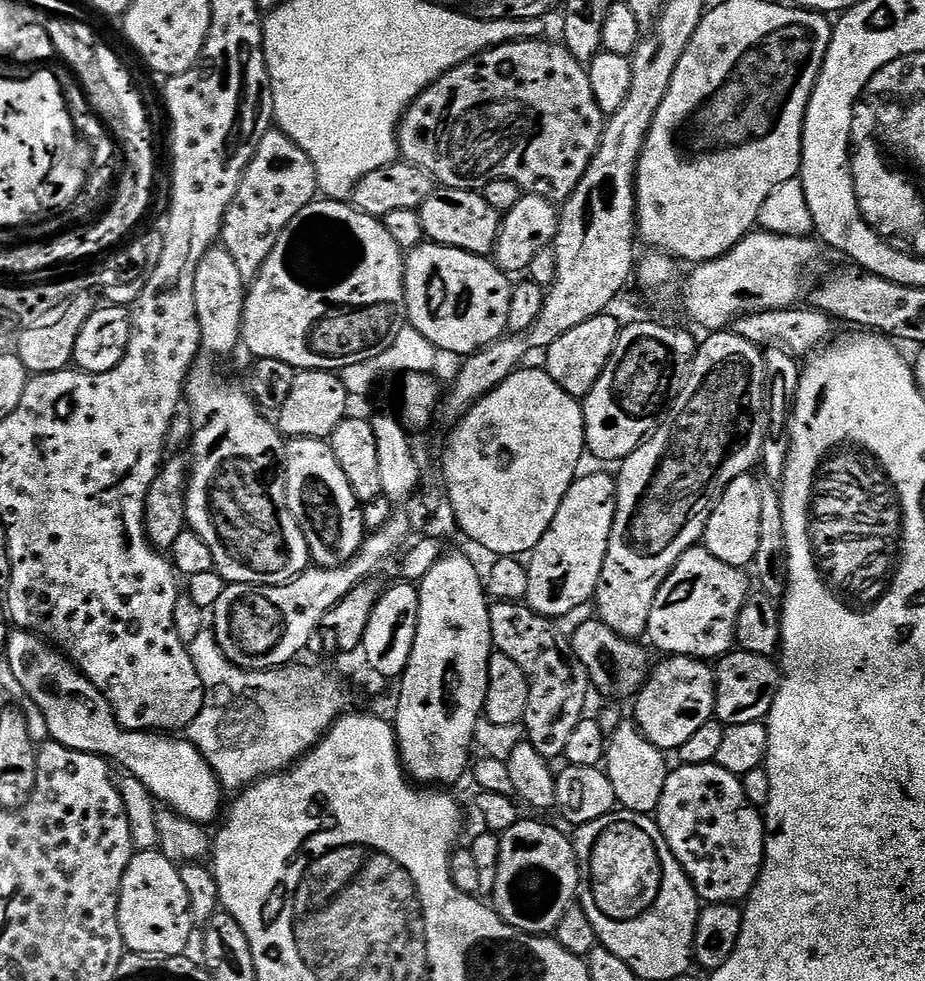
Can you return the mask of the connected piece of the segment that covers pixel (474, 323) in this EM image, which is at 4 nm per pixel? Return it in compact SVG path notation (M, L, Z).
M425 242L407 253L404 262L404 289L408 307L408 324L422 334L441 353L453 352L467 358L480 348L490 346L508 332L510 294L513 281L509 273L496 267L489 257L476 256L461 248L445 248L442 244Z

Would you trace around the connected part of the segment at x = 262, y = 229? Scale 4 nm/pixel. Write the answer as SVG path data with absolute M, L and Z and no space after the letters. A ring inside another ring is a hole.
M270 130L258 142L254 158L248 164L244 177L240 179L238 190L234 194L234 202L226 210L224 220L220 224L219 243L234 258L238 274L246 282L254 281L262 270L266 258L270 258L270 250L274 250L274 242L290 226L290 218L294 218L307 204L317 199L318 185L316 182L316 171L314 162L299 148L286 133L279 130Z

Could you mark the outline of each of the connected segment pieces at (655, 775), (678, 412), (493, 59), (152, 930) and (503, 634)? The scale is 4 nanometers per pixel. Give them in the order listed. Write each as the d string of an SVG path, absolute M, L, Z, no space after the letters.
M622 722L614 729L606 740L606 771L610 778L610 786L614 786L617 805L625 812L655 813L658 802L662 798L662 790L666 786L666 778L670 764L664 761L665 753L656 748L643 734L635 722Z
M721 330L705 337L699 341L682 394L678 394L655 434L622 461L616 476L614 526L606 562L602 562L602 574L598 578L594 612L614 634L628 640L639 641L647 633L650 610L662 582L666 582L678 558L703 541L706 522L710 522L718 498L726 494L726 486L730 486L734 478L749 475L752 467L761 463L762 446L770 431L770 369L761 345L746 342L735 330Z
M544 38L511 40L509 44L503 44L497 48L488 48L482 54L462 62L462 66L450 70L442 78L434 81L425 92L421 92L419 98L406 109L403 118L400 120L398 152L403 163L426 169L437 185L446 188L474 192L483 190L490 182L495 180L509 180L519 186L521 193L529 196L541 196L553 202L568 200L570 194L574 194L578 182L582 182L582 174L586 174L586 170L598 150L600 139L604 133L606 117L604 111L598 106L598 102L594 102L594 90L590 90L587 67L576 61L563 43L547 44L546 41L547 39Z
M140 850L126 866L120 887L118 922L125 949L142 956L183 956L189 951L194 923L190 898L182 884L180 869L158 850Z
M517 602L515 604L493 603L489 607L490 630L492 631L492 646L495 651L506 654L514 662L518 662L522 674L528 679L528 701L526 702L526 714L522 721L522 727L526 733L527 743L538 750L548 761L556 762L563 757L566 750L566 742L570 739L570 733L578 722L585 719L584 707L588 704L588 692L590 685L588 675L582 666L582 662L576 660L572 652L572 645L556 629L555 623L549 617L539 616L527 603Z

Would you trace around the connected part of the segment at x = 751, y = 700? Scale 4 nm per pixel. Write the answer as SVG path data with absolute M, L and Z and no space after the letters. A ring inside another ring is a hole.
M733 650L714 664L716 678L715 719L725 726L743 726L746 722L761 722L770 714L774 698L780 689L782 673L775 659L743 650Z

